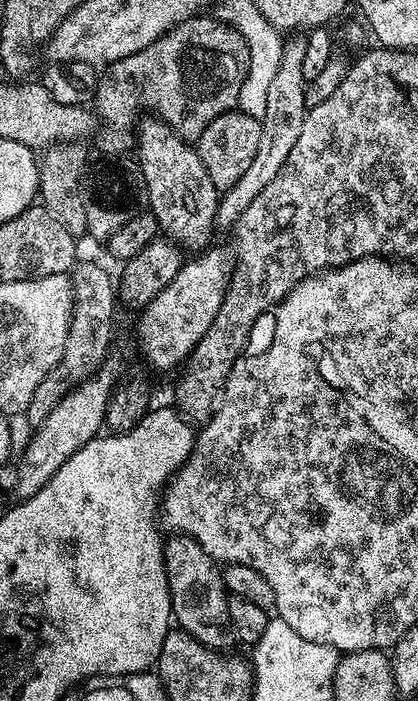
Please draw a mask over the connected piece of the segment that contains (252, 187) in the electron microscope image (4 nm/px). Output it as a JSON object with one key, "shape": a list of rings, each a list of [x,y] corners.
{"shape":[[[296,38],[284,40],[284,57],[280,59],[278,70],[274,74],[274,82],[270,82],[268,105],[262,117],[262,138],[258,142],[258,154],[254,154],[254,162],[250,162],[250,167],[246,169],[246,174],[242,174],[242,178],[238,182],[234,182],[234,186],[223,189],[220,205],[216,211],[217,229],[231,229],[235,225],[237,218],[246,210],[246,206],[250,202],[254,202],[254,198],[258,198],[258,194],[262,194],[262,190],[266,190],[266,186],[270,186],[270,182],[274,182],[274,174],[278,174],[278,170],[282,170],[286,158],[290,158],[290,150],[294,150],[294,142],[298,142],[298,134],[302,134],[302,122],[306,111],[306,103],[304,104],[306,81],[302,74],[302,60],[306,44],[303,39],[292,39]]]}

